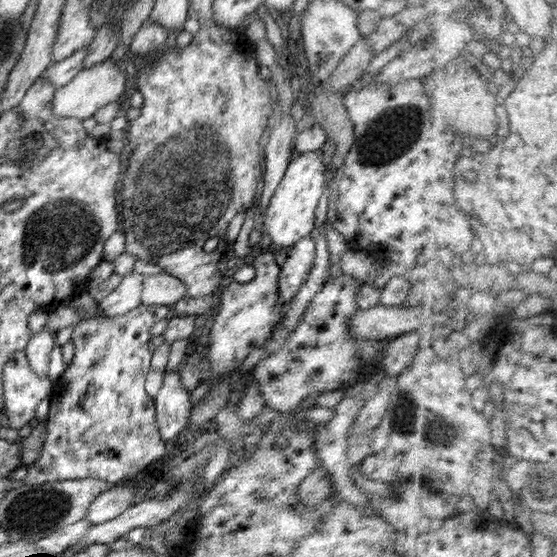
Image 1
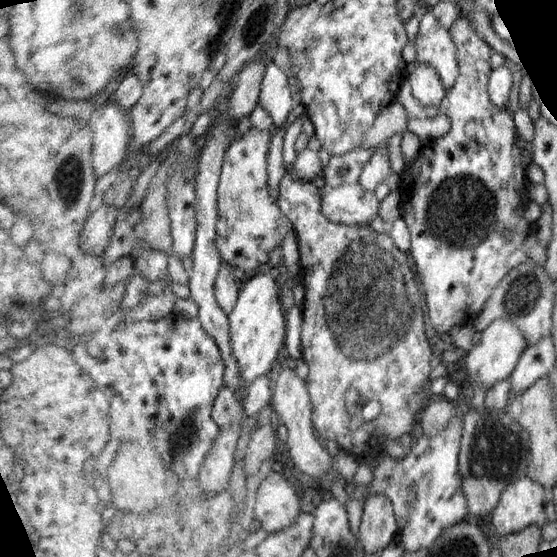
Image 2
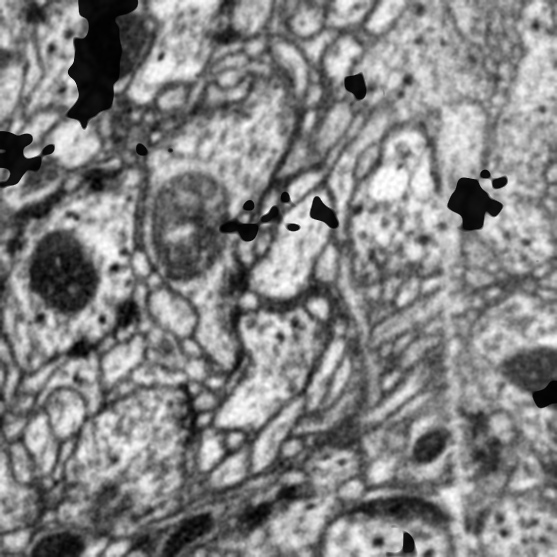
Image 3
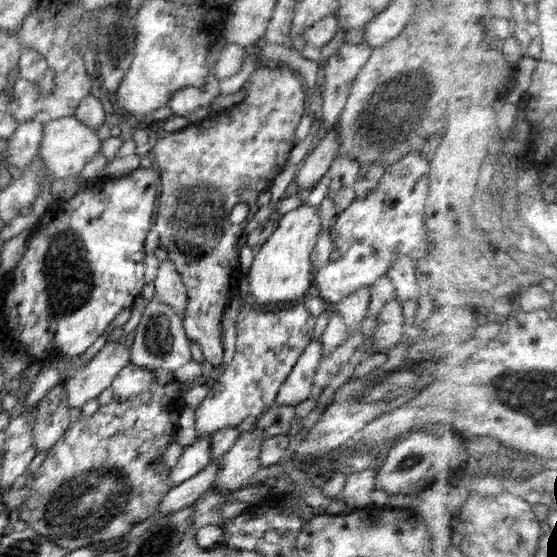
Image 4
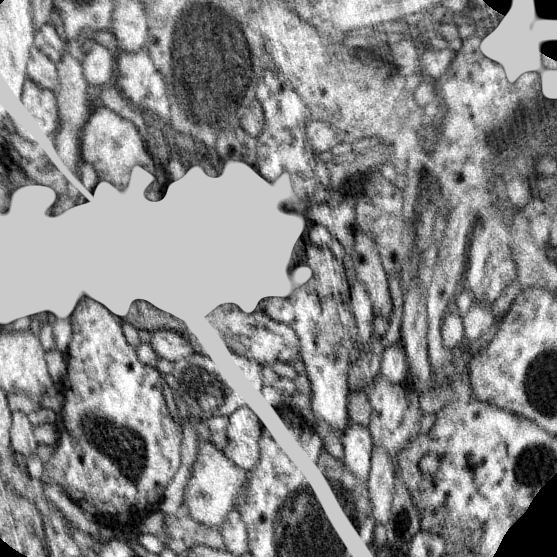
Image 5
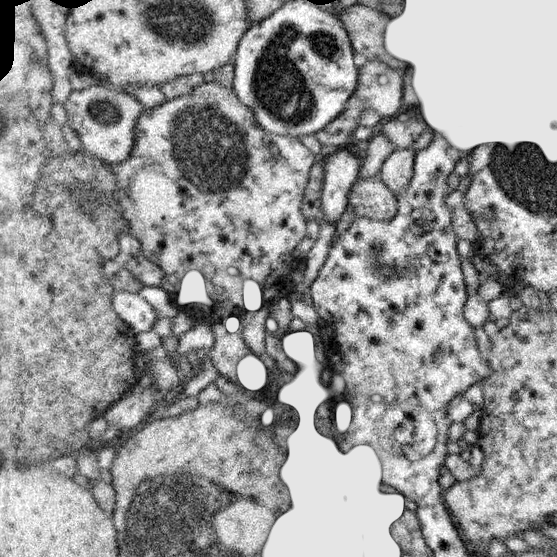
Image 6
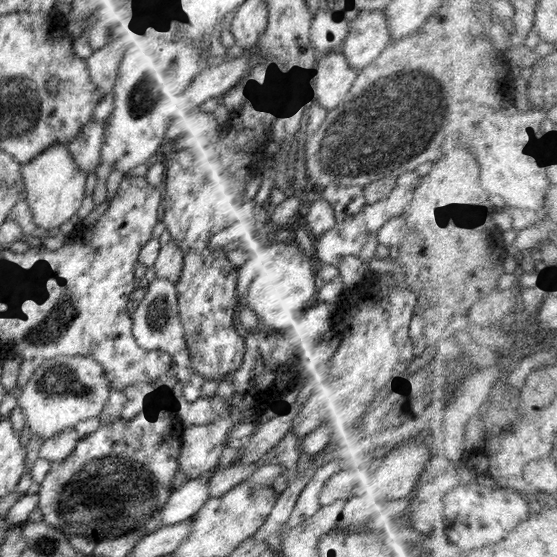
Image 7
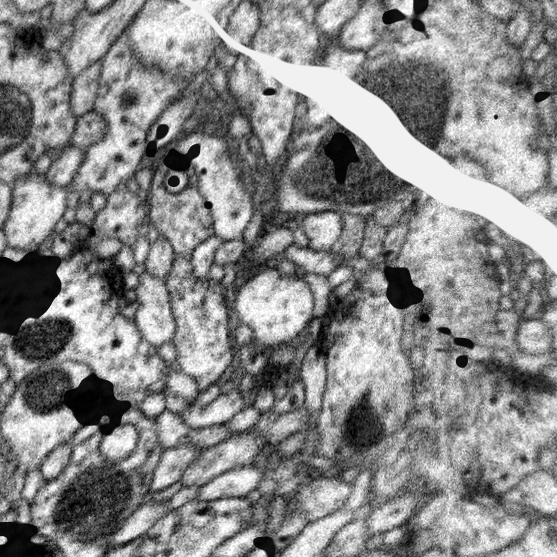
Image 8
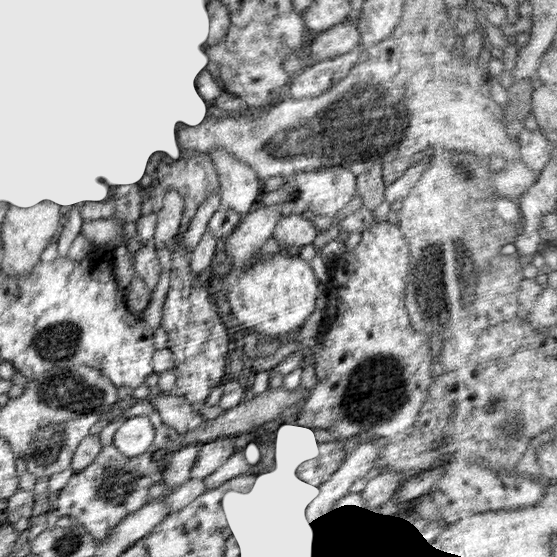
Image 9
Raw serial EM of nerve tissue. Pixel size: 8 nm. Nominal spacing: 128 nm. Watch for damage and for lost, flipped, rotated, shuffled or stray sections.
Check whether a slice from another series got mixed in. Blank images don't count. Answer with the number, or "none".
6

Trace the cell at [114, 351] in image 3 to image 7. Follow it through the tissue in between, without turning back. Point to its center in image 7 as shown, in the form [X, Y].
[65, 390]

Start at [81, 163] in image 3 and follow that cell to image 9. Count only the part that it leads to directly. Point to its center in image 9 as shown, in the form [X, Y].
[34, 218]

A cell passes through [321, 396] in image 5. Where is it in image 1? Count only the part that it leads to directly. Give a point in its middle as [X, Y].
[248, 317]

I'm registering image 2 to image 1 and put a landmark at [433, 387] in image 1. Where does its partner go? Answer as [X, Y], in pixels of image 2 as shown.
[52, 223]

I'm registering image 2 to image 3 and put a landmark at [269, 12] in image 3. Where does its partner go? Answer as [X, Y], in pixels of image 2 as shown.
[361, 517]

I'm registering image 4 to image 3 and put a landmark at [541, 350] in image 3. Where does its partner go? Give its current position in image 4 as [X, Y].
[549, 370]

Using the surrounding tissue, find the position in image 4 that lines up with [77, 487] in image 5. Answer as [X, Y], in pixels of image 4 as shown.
[7, 280]

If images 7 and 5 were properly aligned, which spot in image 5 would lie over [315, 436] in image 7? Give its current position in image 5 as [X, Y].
[394, 318]

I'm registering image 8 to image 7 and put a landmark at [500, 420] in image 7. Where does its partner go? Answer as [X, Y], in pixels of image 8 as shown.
[504, 434]

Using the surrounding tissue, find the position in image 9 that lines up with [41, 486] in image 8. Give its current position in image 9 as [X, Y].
[66, 473]

